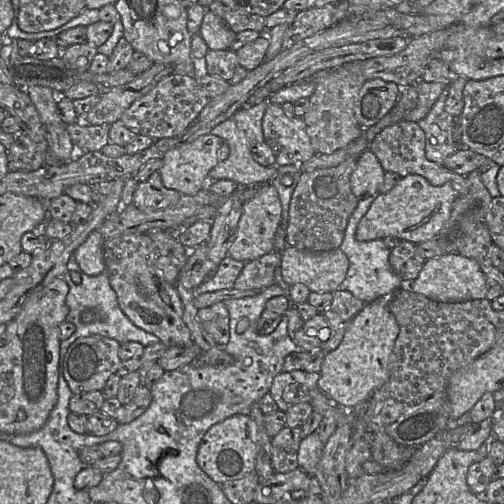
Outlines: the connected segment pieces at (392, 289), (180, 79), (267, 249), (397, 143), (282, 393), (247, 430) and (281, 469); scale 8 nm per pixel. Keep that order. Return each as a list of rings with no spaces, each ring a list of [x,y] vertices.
[[[371,196],[358,201],[358,204],[348,220],[343,241],[339,247],[349,260],[349,268],[344,281],[338,290],[348,291],[359,300],[369,303],[377,299],[390,298],[395,292],[407,286],[400,277],[392,270],[389,263],[391,249],[386,247],[382,239],[372,241],[359,241],[355,237],[358,223],[367,213],[376,196]]]
[[[172,73],[142,97],[135,100],[121,115],[119,122],[137,135],[153,140],[181,135],[197,118],[210,98],[198,84],[196,76]]]
[[[271,183],[259,186],[257,193],[243,206],[235,238],[228,249],[228,256],[247,263],[272,252],[281,215],[282,207],[276,188]]]
[[[399,121],[382,130],[370,143],[369,150],[378,158],[384,171],[393,172],[401,177],[420,175],[433,186],[450,184],[458,195],[469,190],[467,177],[445,168],[441,164],[430,161],[425,156],[425,133],[417,122]]]
[[[294,370],[281,372],[272,383],[269,393],[278,406],[278,410],[286,412],[293,405],[309,403],[312,392],[318,389],[320,372]]]
[[[236,414],[213,425],[203,436],[197,451],[196,461],[200,469],[214,482],[223,483],[238,480],[254,472],[257,457],[256,426],[254,421],[245,414]]]
[[[284,427],[271,438],[271,461],[276,473],[287,473],[298,467],[298,450],[302,441],[301,427]]]

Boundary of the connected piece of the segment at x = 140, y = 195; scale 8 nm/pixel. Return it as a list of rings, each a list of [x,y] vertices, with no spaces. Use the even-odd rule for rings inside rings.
[[[155,172],[147,181],[138,183],[132,205],[143,211],[160,210],[176,204],[181,196],[177,191],[165,188],[159,172]]]

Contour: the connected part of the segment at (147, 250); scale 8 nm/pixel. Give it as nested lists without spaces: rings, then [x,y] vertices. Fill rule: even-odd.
[[[147,233],[124,234],[106,239],[103,255],[109,283],[123,313],[138,328],[157,336],[167,347],[194,347],[190,330],[183,321],[183,306],[174,284],[160,278],[154,268],[158,251]]]

